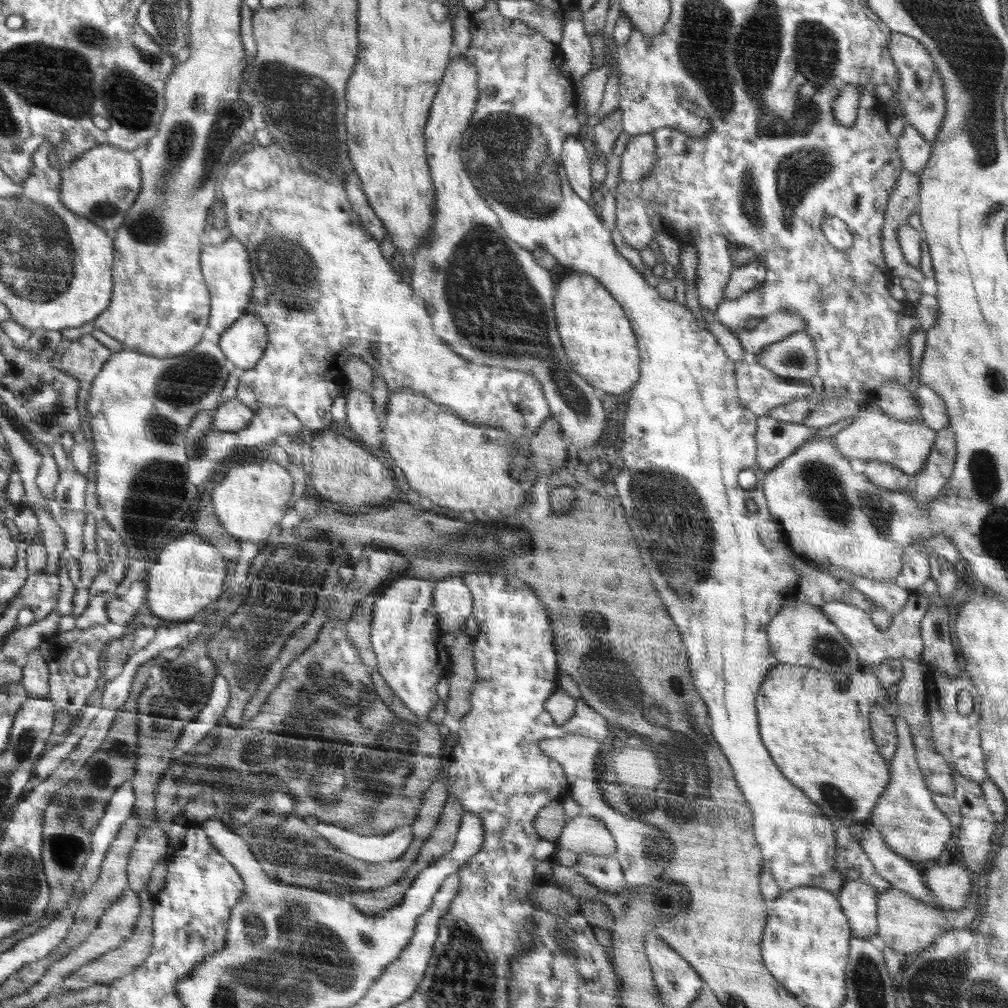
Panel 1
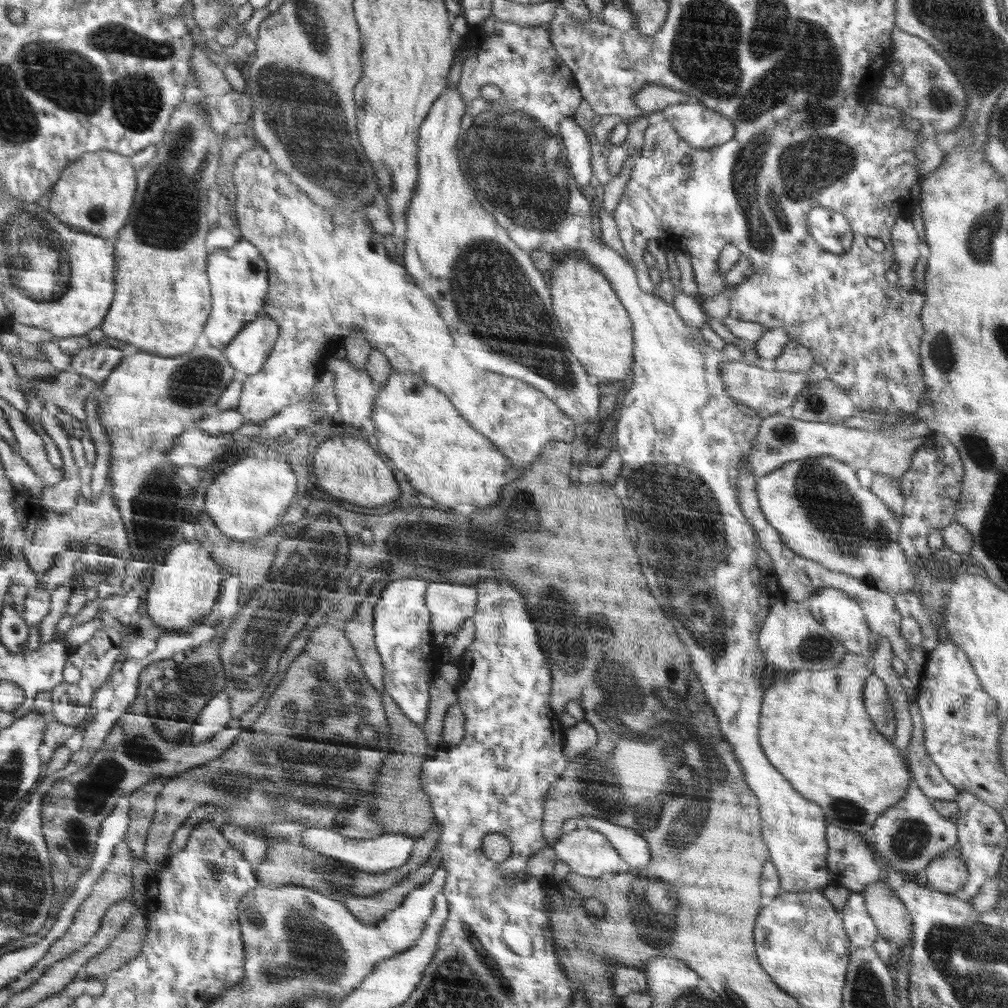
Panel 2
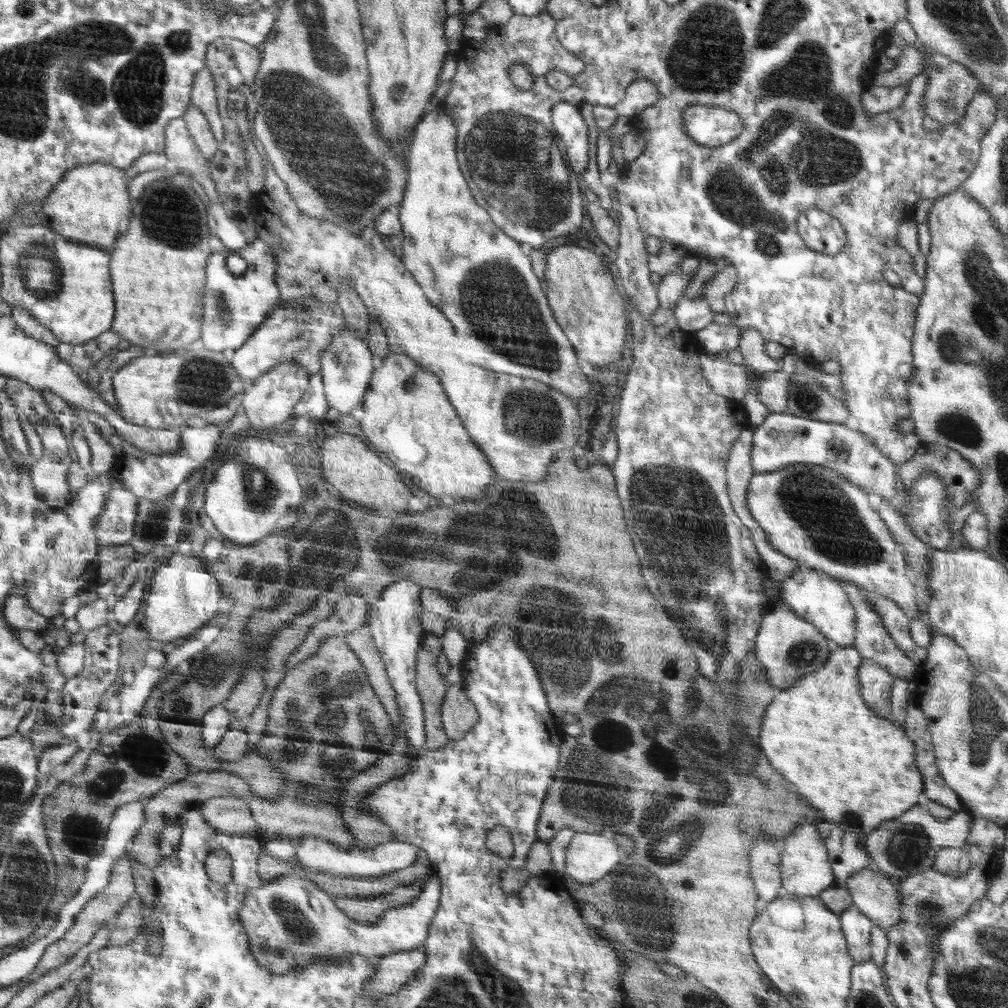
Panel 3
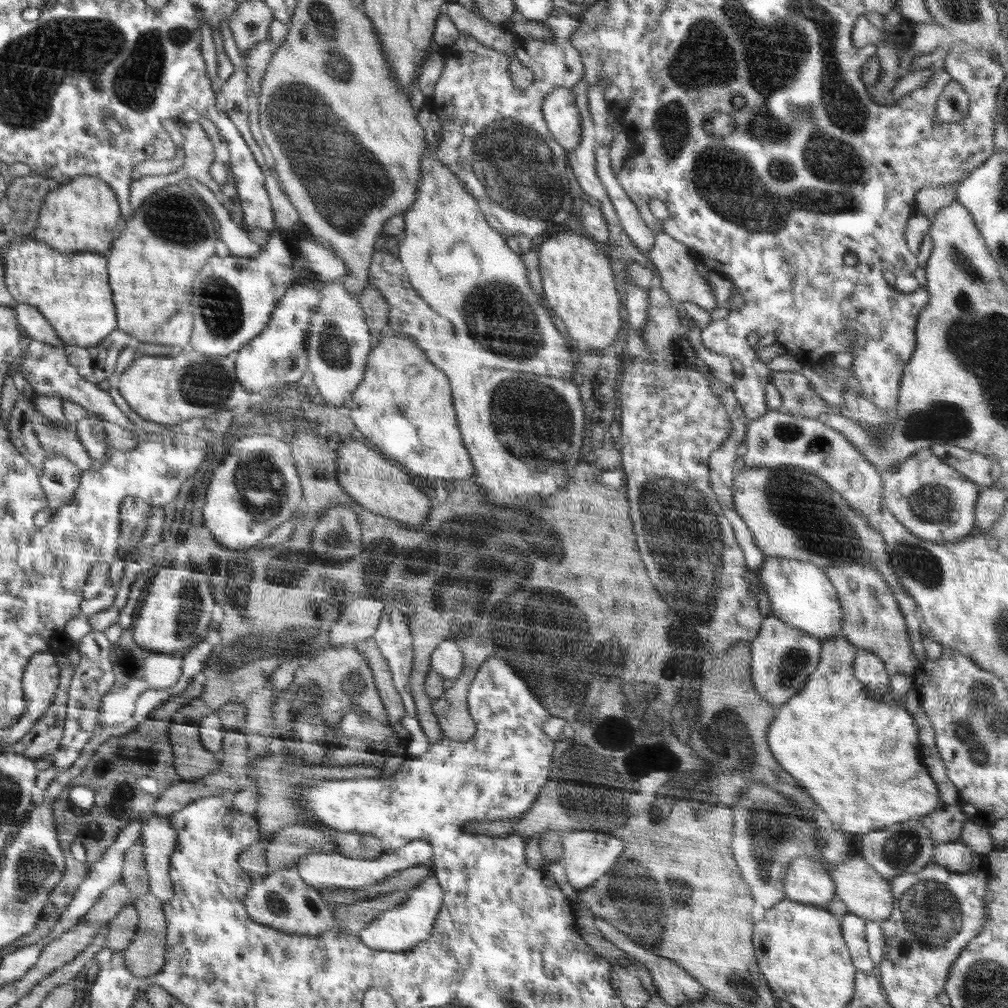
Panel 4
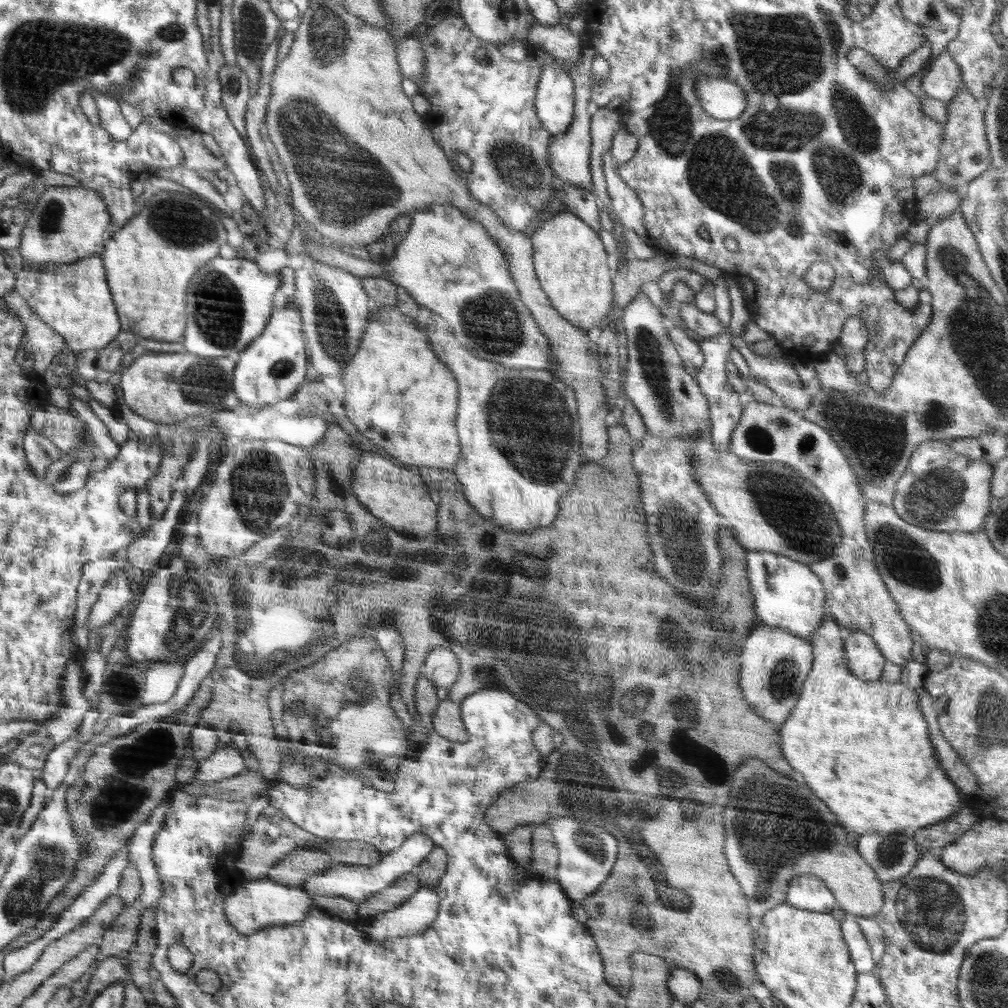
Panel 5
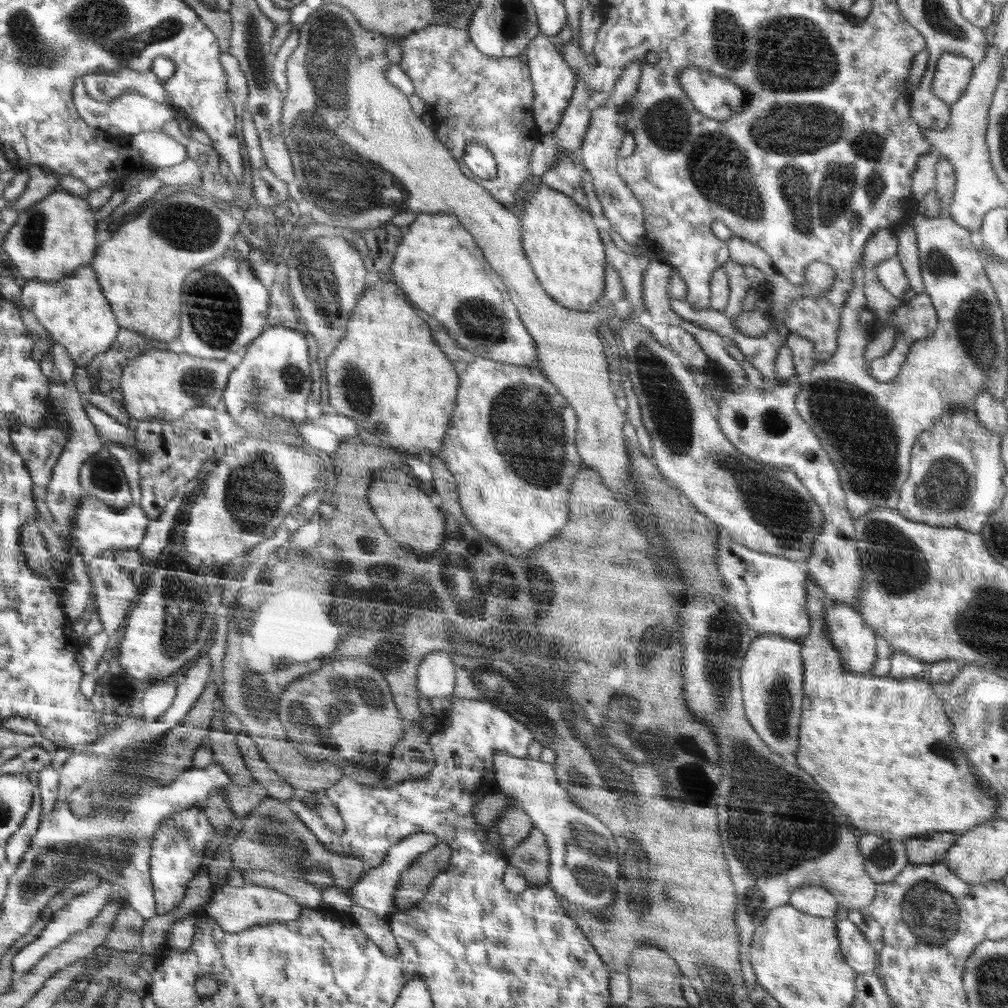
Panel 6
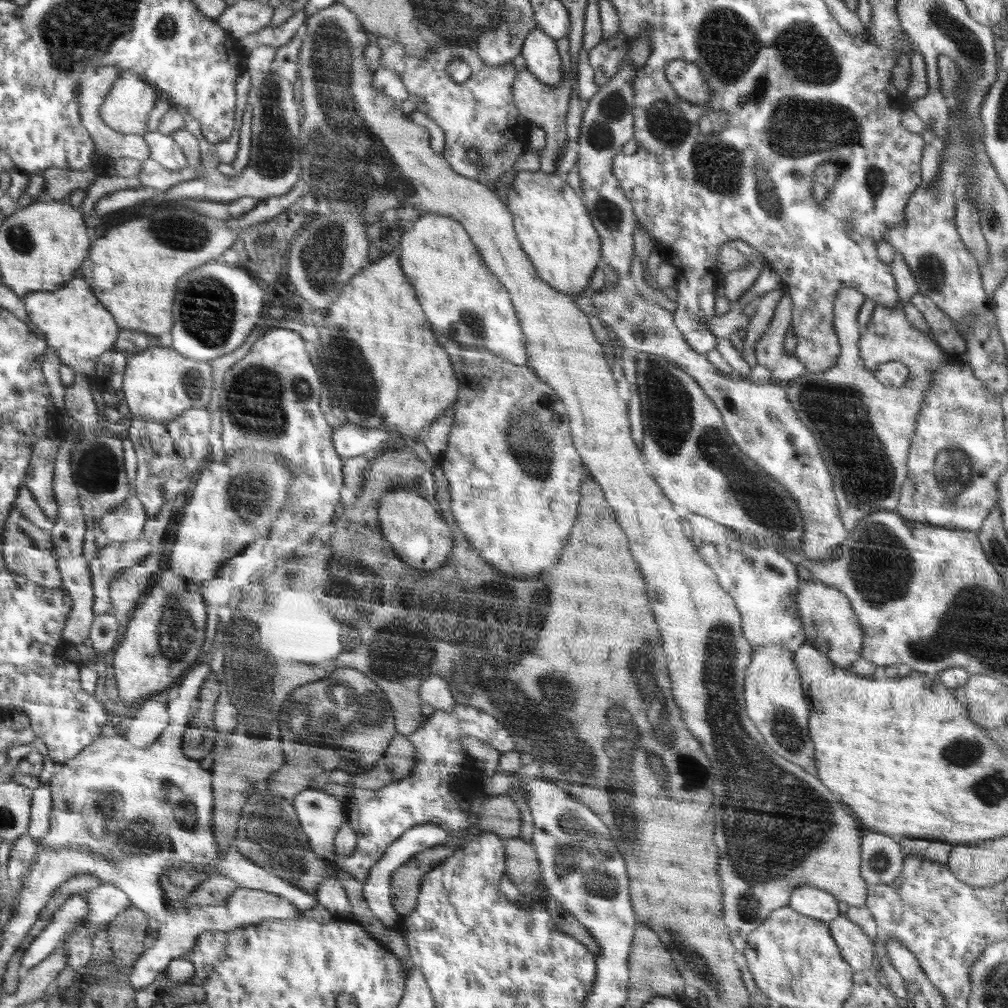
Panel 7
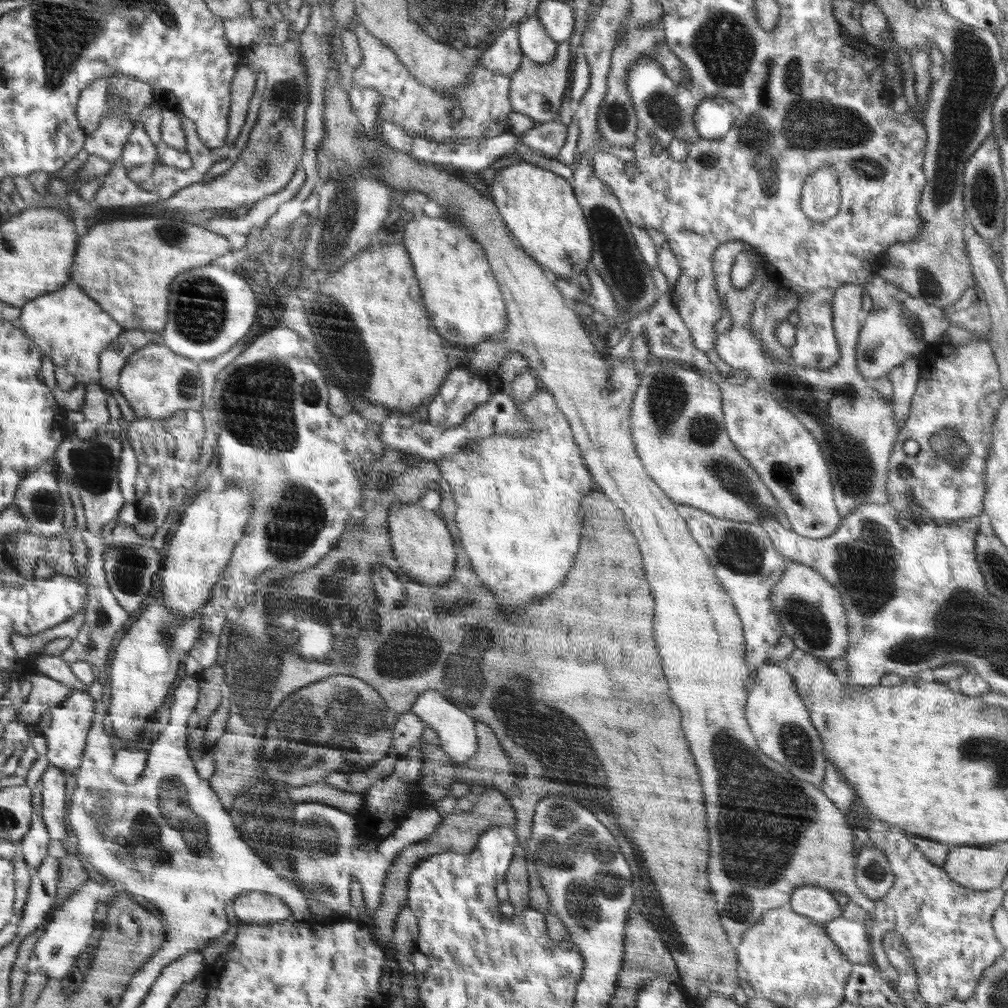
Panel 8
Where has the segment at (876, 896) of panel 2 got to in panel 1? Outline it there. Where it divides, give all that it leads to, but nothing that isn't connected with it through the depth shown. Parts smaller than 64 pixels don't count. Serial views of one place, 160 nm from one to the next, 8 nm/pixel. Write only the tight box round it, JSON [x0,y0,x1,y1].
[876,888,979,955]

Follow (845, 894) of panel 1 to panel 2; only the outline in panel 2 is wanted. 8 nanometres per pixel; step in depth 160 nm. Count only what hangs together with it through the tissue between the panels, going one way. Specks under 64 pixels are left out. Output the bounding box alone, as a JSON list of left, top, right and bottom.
[841,893,879,948]

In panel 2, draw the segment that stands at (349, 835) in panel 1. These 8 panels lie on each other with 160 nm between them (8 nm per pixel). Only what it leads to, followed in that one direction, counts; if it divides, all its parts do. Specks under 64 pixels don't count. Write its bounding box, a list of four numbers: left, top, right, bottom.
[300,827,415,872]

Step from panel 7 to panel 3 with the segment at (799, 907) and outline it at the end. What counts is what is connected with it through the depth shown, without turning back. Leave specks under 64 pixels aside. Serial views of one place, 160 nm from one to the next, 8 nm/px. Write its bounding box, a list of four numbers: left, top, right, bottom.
[780,823,835,896]

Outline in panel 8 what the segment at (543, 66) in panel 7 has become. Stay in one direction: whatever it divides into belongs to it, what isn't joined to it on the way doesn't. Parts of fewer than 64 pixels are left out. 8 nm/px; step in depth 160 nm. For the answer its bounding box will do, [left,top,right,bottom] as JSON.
[519,15,558,64]

